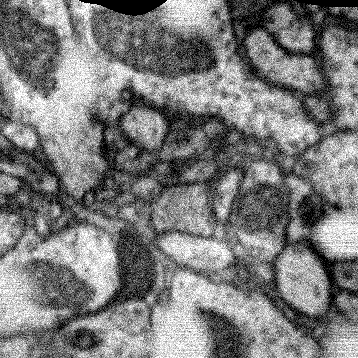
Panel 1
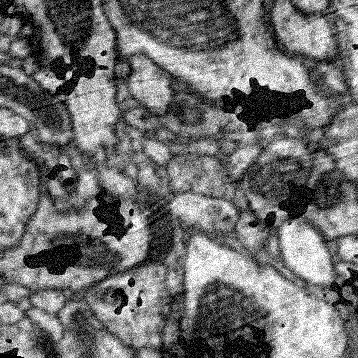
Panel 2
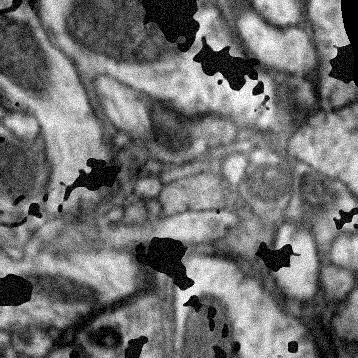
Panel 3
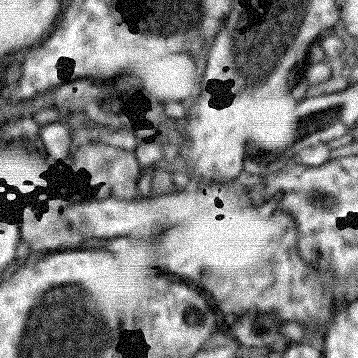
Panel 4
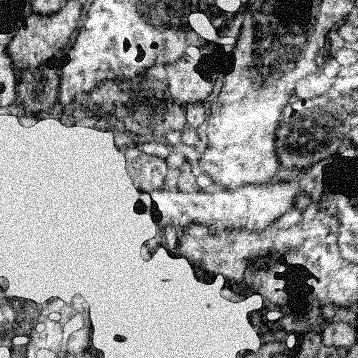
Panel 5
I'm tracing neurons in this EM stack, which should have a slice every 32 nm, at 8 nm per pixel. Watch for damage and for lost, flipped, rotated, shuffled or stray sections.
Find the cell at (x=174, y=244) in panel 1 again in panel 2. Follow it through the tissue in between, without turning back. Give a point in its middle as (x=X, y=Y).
(x=210, y=215)

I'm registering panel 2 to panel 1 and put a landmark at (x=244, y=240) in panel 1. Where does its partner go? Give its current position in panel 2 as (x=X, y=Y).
(x=253, y=203)

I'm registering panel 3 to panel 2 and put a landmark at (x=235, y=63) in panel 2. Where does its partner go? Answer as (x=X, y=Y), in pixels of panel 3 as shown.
(x=198, y=75)

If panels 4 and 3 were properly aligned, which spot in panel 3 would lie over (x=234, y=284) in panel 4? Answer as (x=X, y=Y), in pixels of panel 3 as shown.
(x=50, y=304)

